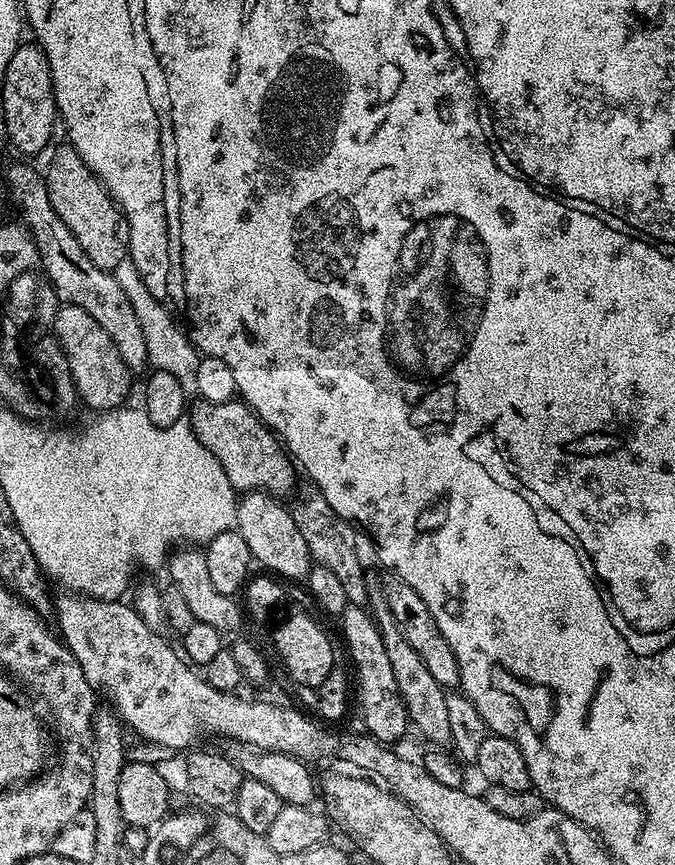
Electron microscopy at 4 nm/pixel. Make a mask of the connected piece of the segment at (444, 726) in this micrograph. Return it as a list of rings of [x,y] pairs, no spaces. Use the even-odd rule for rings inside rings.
[[[372,572],[365,575],[367,586],[368,608],[373,620],[382,634],[383,645],[386,646],[386,654],[389,655],[390,664],[393,667],[394,678],[397,679],[398,690],[403,704],[406,706],[409,723],[434,746],[446,746],[451,743],[450,721],[447,716],[447,693],[441,685],[431,677],[430,670],[422,663],[414,648],[402,635],[402,630],[397,624],[397,619],[390,611],[389,602],[386,600],[383,583]]]

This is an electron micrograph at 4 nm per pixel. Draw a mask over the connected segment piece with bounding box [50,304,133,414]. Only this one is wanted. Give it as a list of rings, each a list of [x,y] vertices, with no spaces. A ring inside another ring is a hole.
[[[73,304],[57,307],[56,317],[50,321],[50,328],[56,331],[55,343],[64,351],[77,397],[83,403],[85,400],[96,411],[93,413],[111,413],[108,412],[111,408],[118,407],[127,398],[133,373],[126,362],[122,362],[122,354],[118,354],[118,346],[112,341],[110,334],[106,334],[106,330],[102,330],[102,326],[98,326],[98,322],[94,322],[94,318],[86,314],[86,310]]]

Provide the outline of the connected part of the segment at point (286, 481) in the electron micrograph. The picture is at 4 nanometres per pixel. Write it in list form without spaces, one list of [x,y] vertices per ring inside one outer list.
[[[233,398],[224,404],[212,404],[201,399],[197,403],[190,408],[192,433],[206,450],[210,450],[210,454],[214,454],[214,458],[218,458],[218,462],[222,462],[230,486],[240,494],[263,490],[270,496],[284,498],[296,484],[298,468],[276,433],[239,399]]]

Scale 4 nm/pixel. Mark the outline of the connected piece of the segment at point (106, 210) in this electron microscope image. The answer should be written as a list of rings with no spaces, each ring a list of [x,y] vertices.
[[[67,142],[61,144],[61,148],[51,149],[48,172],[43,173],[50,206],[54,206],[54,214],[58,214],[58,218],[70,226],[70,234],[78,238],[78,246],[86,250],[86,258],[90,258],[94,266],[112,272],[118,262],[129,257],[128,219],[103,182],[90,170],[90,166],[86,166],[86,162],[82,162],[75,148]]]

